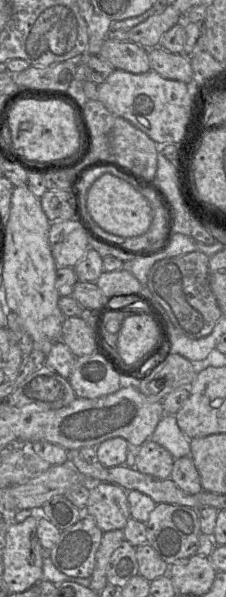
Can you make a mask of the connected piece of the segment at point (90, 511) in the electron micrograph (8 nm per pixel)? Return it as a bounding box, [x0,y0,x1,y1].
[83,482,131,531]

